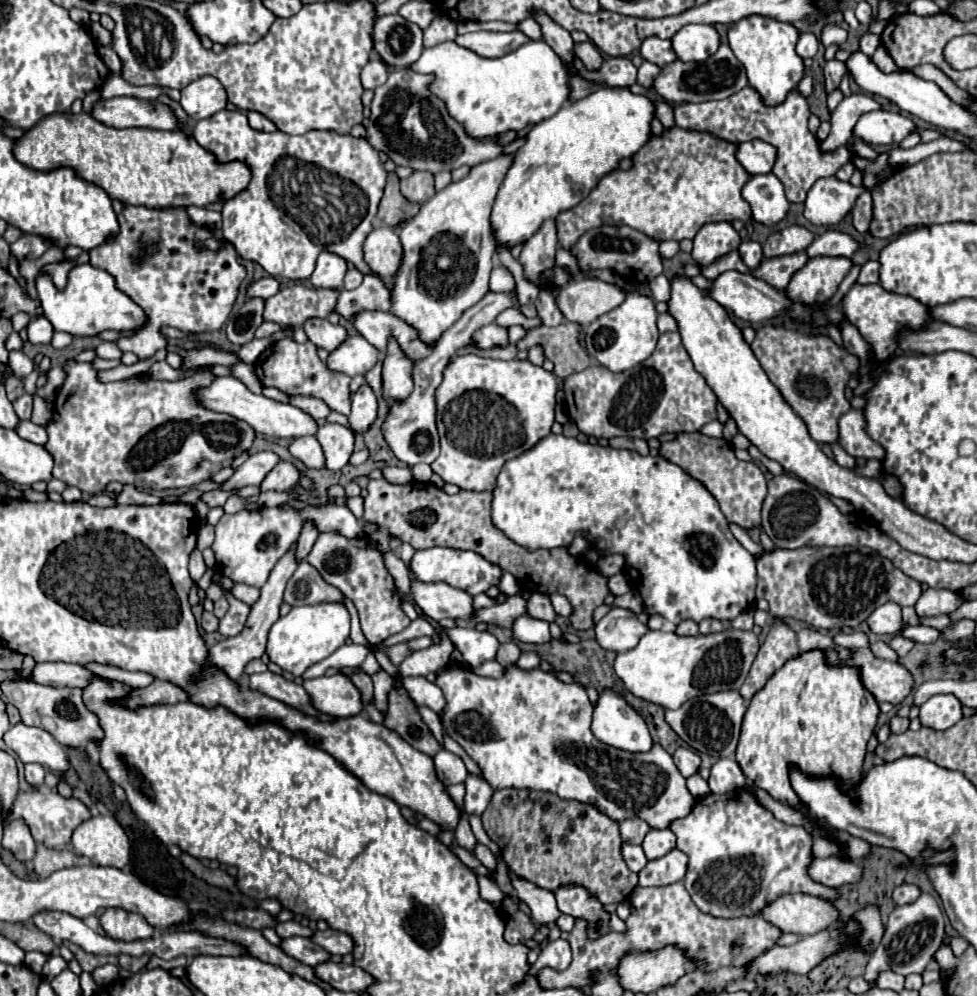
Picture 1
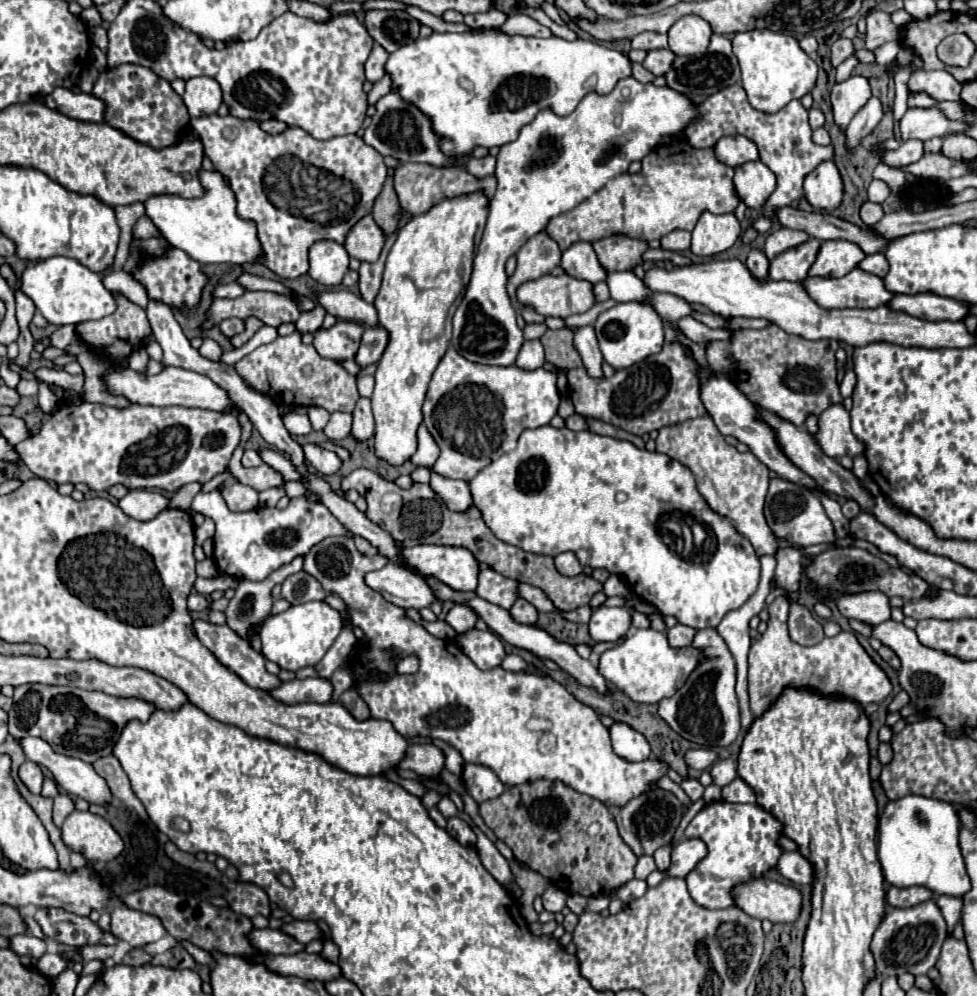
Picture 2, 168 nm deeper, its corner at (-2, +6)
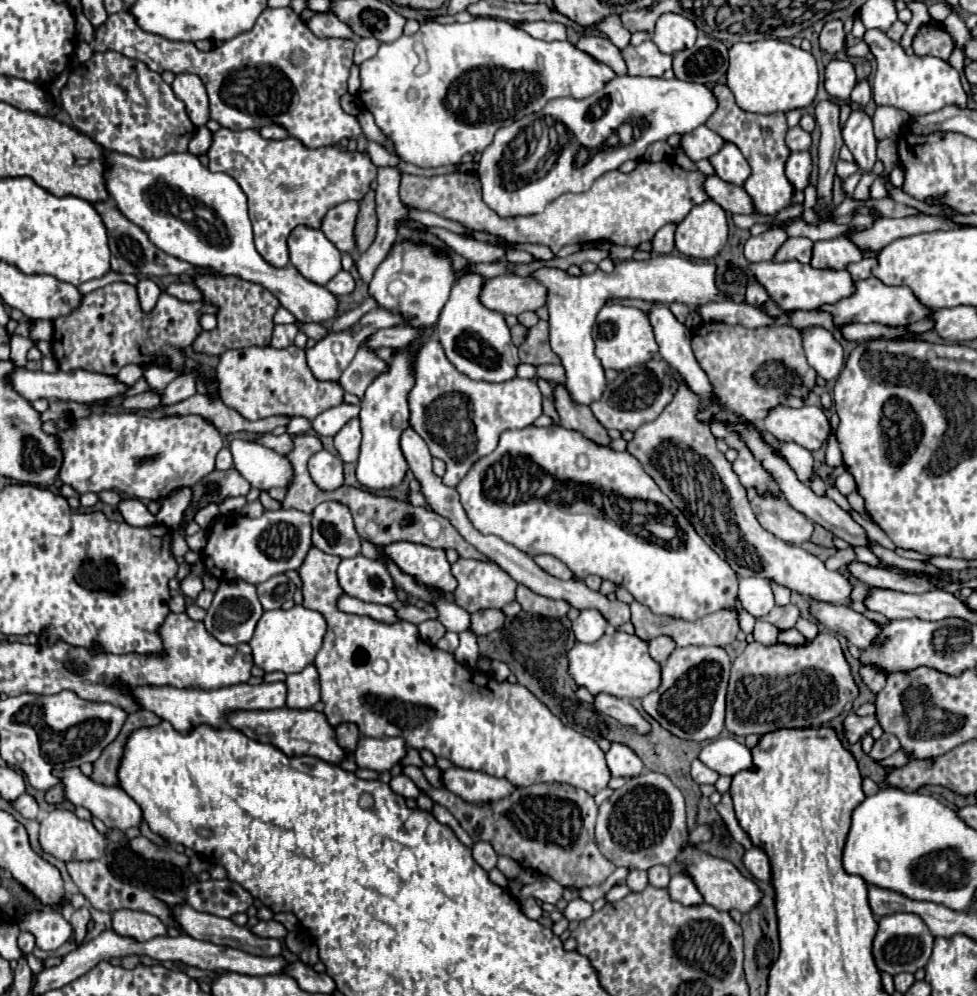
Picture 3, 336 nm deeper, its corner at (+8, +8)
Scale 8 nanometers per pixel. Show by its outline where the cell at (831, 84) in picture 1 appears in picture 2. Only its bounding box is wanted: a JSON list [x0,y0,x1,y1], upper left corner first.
[832,37,854,67]

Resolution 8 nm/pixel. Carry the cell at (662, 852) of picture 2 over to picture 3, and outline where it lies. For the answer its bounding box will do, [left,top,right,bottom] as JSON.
[648,865,670,887]

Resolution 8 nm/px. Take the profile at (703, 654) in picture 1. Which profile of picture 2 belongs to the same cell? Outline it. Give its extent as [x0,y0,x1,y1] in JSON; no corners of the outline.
[598,629,700,703]

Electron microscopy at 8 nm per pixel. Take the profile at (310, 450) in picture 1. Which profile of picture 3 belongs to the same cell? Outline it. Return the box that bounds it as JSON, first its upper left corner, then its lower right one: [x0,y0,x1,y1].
[308,451,344,491]

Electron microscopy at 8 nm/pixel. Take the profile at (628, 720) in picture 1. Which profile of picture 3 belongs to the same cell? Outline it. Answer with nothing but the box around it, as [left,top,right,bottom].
[606,741,644,777]

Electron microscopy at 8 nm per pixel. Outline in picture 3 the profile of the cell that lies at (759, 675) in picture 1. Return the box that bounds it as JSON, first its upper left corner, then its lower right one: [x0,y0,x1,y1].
[726,633,860,735]

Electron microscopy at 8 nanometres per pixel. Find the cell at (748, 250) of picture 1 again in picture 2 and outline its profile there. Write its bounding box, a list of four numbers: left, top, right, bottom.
[746,249,768,281]

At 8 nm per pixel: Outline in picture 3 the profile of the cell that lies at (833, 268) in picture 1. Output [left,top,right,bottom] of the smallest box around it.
[810,237,862,269]

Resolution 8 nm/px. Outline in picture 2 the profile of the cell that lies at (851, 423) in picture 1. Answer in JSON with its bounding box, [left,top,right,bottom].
[814,405,864,457]

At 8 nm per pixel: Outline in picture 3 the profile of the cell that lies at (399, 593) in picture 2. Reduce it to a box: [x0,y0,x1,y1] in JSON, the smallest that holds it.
[338,555,398,605]

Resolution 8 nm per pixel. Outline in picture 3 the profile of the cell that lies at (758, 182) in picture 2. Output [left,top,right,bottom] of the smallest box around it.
[710,143,752,187]

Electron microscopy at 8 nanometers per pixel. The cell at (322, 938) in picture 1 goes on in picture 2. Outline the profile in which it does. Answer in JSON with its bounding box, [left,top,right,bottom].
[280,921,320,943]

